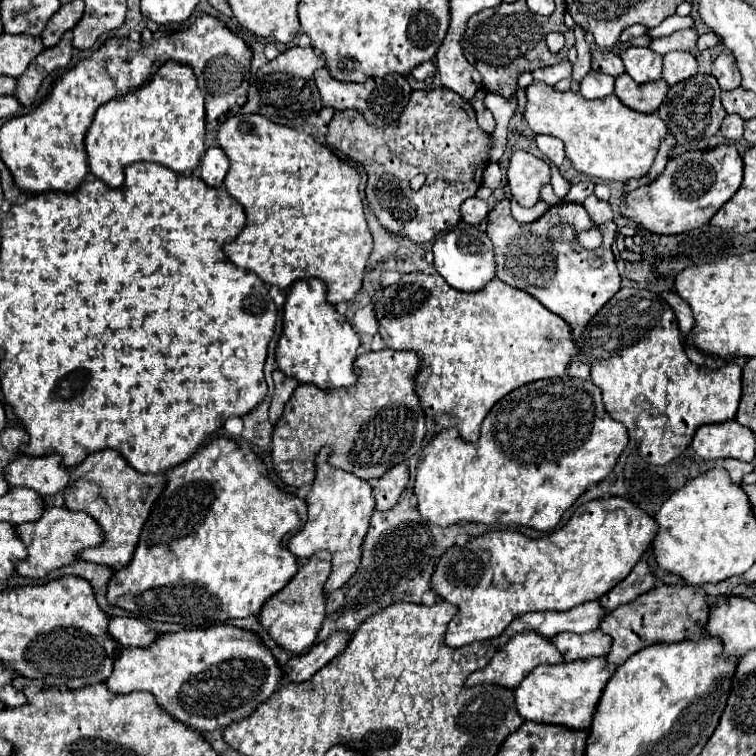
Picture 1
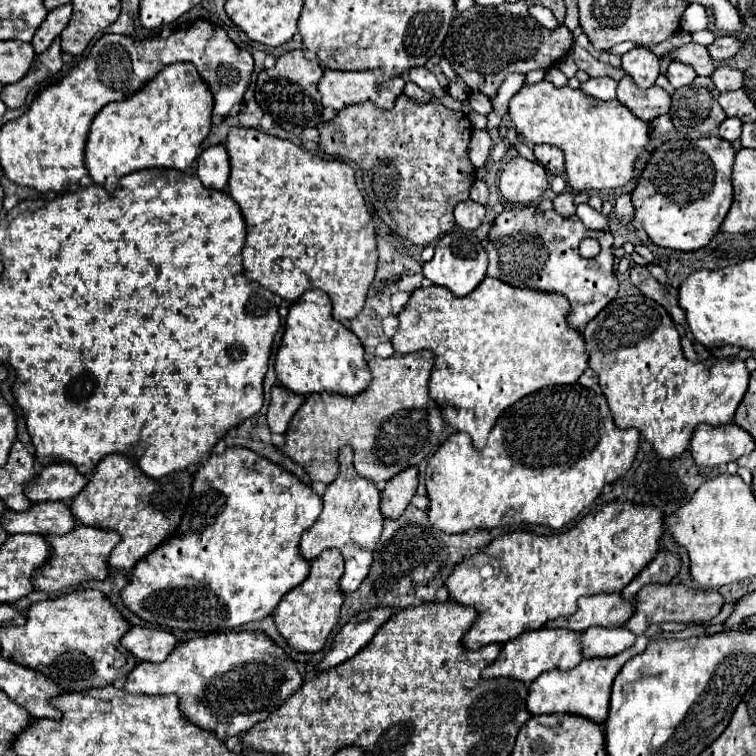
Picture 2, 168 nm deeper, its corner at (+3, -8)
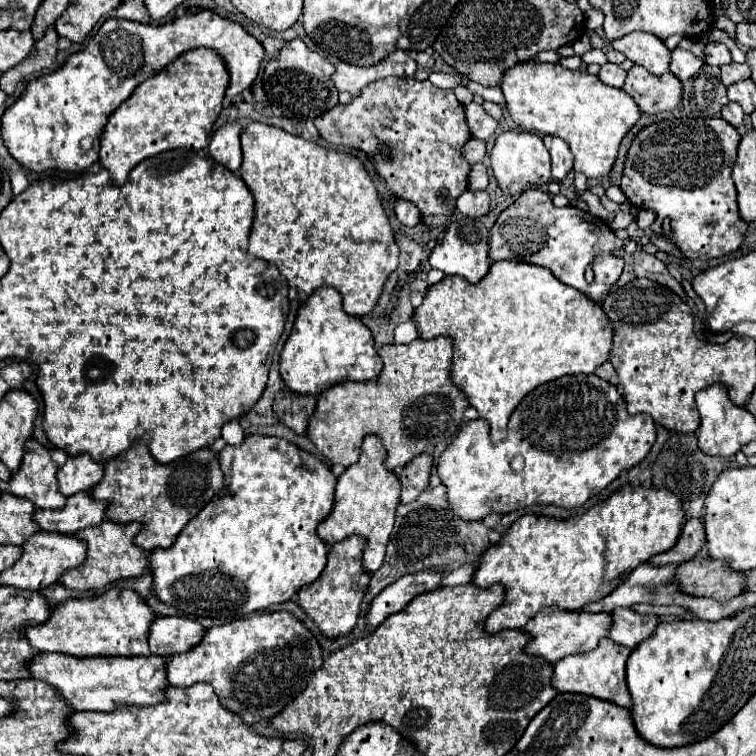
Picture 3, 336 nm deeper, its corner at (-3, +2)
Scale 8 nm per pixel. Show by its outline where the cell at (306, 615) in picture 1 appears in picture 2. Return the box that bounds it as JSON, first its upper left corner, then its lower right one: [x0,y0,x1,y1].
[273,549,343,653]

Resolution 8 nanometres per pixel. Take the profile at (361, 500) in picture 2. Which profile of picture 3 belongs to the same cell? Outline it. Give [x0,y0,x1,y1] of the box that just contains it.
[317,435,401,573]

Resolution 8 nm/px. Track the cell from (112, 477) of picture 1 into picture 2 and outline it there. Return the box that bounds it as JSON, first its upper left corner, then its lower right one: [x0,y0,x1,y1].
[69,453,189,571]

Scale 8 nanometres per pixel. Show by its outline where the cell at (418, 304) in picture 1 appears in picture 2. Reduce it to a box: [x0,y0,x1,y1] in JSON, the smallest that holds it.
[391,277,587,449]

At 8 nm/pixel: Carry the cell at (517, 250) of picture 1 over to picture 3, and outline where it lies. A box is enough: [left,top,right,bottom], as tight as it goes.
[489,189,623,301]

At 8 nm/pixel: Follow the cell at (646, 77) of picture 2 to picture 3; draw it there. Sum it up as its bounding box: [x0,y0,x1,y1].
[611,33,671,75]

